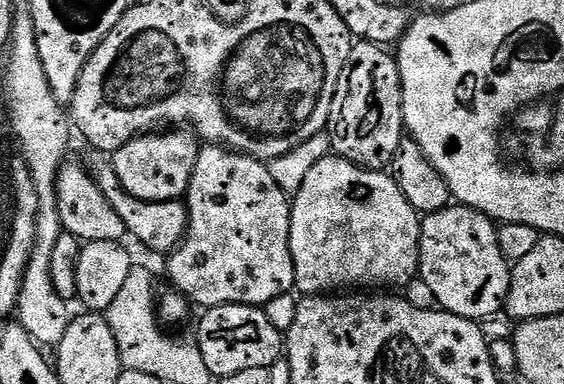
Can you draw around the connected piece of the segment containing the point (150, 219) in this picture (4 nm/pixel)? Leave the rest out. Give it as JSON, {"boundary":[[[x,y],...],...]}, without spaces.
{"boundary":[[[99,151],[89,152],[86,168],[92,174],[94,183],[98,183],[98,191],[106,195],[106,203],[110,203],[112,210],[122,219],[125,230],[132,233],[152,253],[175,253],[188,233],[188,206],[183,200],[175,201],[143,201],[134,195],[130,195],[120,186],[120,180],[116,174],[116,166],[105,154]]]}

